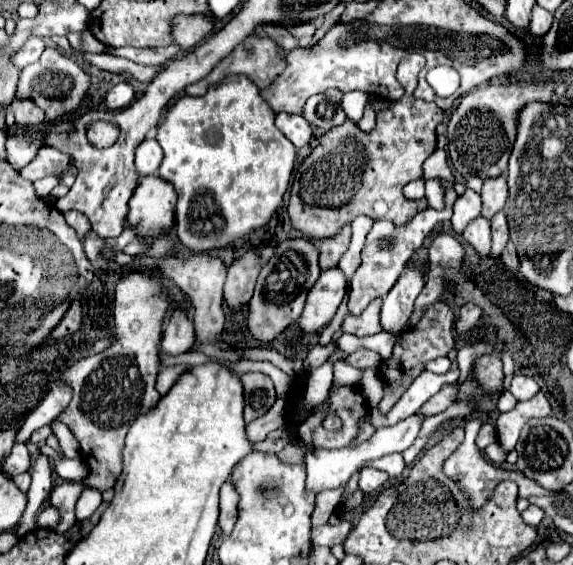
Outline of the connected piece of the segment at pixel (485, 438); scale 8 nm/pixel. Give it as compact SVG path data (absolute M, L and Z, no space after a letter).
M485 424L481 430L479 430L479 434L477 434L477 446L479 446L479 450L483 450L485 446L489 446L491 442L495 442L495 428L491 426L491 424Z

